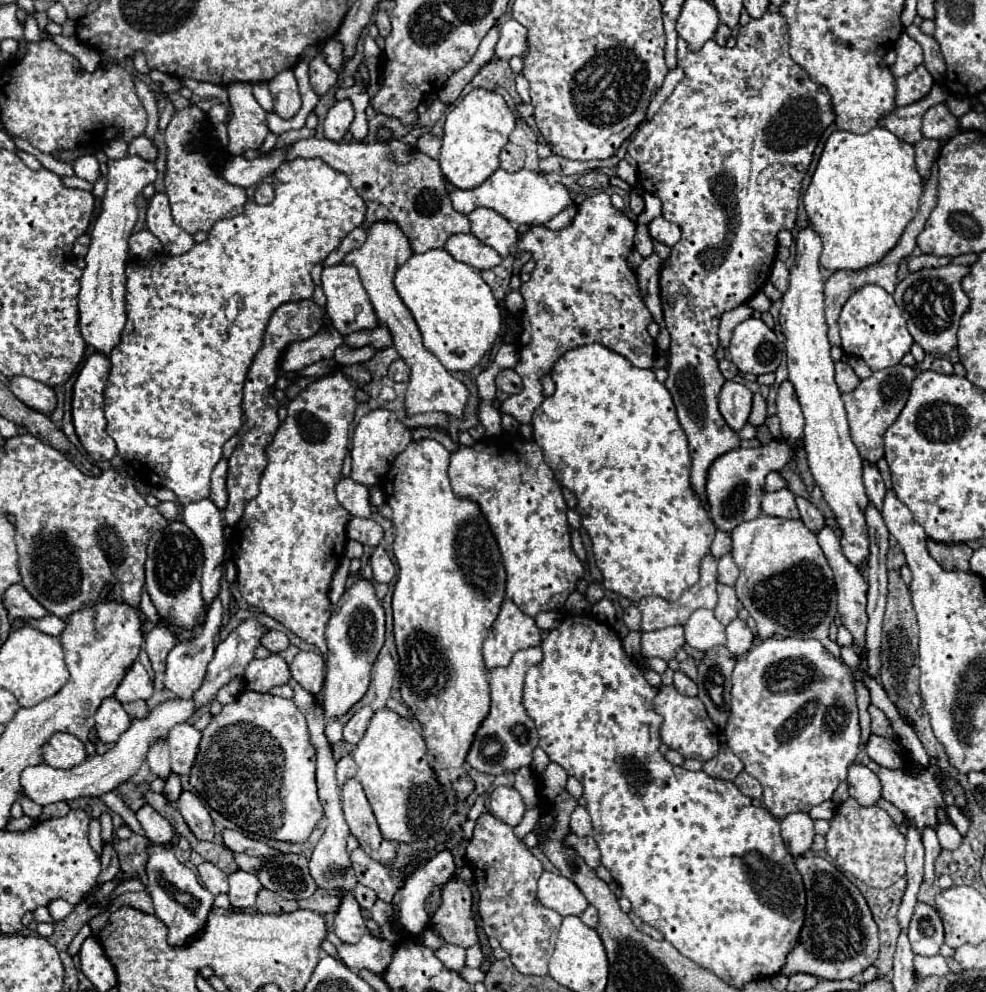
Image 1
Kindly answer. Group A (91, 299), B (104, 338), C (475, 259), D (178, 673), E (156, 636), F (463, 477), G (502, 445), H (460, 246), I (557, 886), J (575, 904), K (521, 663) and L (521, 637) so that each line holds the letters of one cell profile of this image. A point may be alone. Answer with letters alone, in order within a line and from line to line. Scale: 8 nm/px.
A B
C H
D
E
F G
I J
K
L

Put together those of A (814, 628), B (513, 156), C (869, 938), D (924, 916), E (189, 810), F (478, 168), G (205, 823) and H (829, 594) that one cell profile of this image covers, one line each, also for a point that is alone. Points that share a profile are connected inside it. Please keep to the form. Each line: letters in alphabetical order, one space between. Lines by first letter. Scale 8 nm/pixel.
A H
B
C
D
E G
F

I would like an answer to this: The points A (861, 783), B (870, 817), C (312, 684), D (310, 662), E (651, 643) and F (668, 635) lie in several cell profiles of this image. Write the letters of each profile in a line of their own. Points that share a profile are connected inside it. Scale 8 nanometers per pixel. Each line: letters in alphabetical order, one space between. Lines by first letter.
A
B
C D
E F

